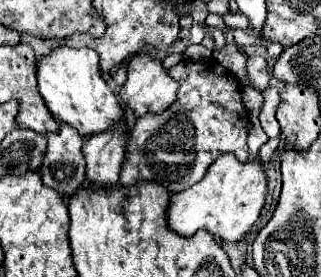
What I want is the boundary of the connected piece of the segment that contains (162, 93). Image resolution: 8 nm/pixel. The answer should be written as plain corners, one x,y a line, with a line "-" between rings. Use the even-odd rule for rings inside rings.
136,54
136,56
132,56
128,60
128,78
126,78
124,86
120,88
118,96
132,110
132,114
136,118
148,114
148,112
160,114
176,100
176,82
166,74
166,70
162,68
160,60
152,60
150,56

